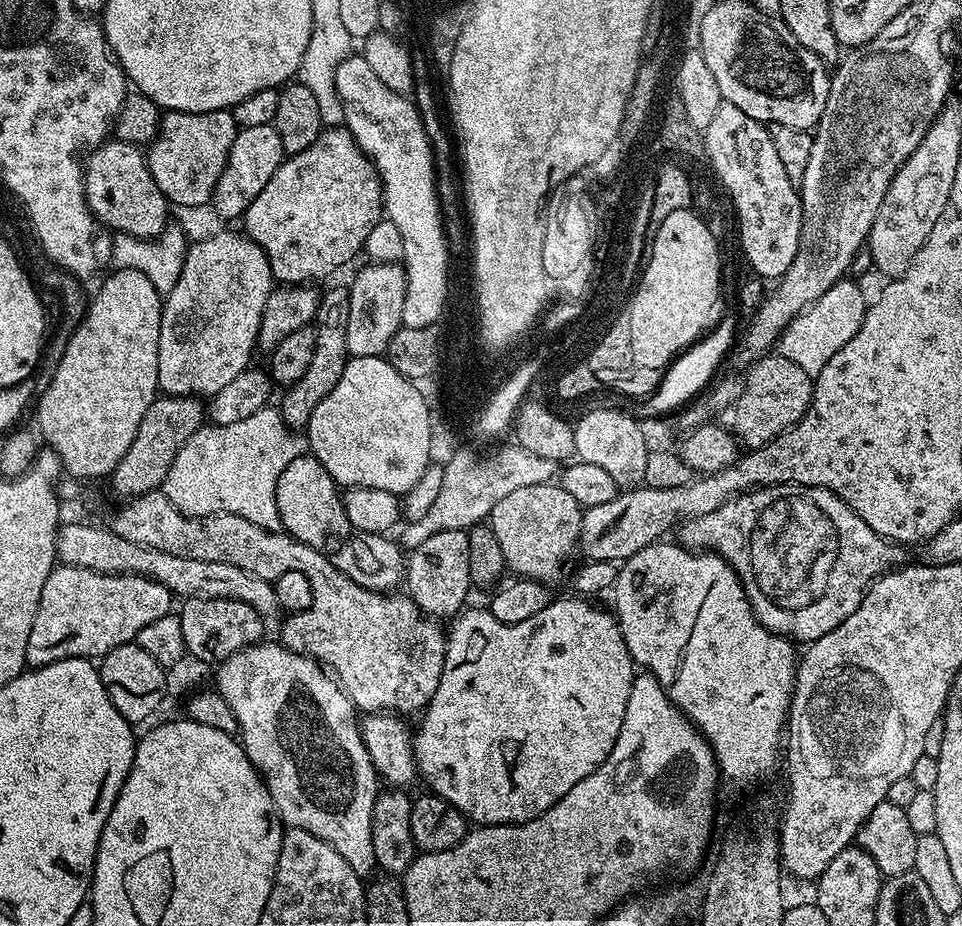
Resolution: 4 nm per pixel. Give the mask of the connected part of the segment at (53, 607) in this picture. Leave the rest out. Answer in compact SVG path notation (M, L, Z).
M53 567L50 578L46 578L46 586L42 586L42 598L38 602L38 614L34 614L34 626L30 626L26 661L31 667L41 668L70 658L103 658L110 650L133 643L142 626L169 615L173 611L172 603L172 592L166 590L162 582L145 576L107 576L85 568Z

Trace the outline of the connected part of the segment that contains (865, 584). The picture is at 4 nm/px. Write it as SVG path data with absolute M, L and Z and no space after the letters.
M772 484L768 488L742 492L736 499L718 506L718 510L710 510L710 514L689 516L679 525L679 532L679 543L685 548L714 552L735 570L752 613L763 628L796 642L817 640L822 634L830 634L834 626L842 626L842 622L858 610L872 581L906 560L903 547L870 530L842 498L825 488L801 484Z

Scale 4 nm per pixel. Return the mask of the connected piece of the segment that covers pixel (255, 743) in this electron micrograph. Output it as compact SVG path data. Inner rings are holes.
M279 642L264 643L254 643L248 648L230 654L230 658L221 660L215 669L215 672L217 671L216 684L214 684L215 691L220 692L222 698L226 698L226 706L230 706L230 710L234 710L234 718L240 727L238 739L244 745L244 753L250 758L250 762L256 767L256 771L260 773L264 784L268 787L268 793L274 802L279 819L288 828L306 830L310 834L314 834L314 838L322 838L322 842L326 842L326 846L334 846L334 850L338 850L338 854L342 854L342 858L346 858L346 862L350 862L350 870L354 870L361 878L371 877L377 871L376 859L374 858L374 838L372 837L372 814L374 802L378 795L378 787L376 788L378 777L374 770L374 762L370 762L366 742L360 733L358 709L352 703L351 698L344 693L344 689L340 687L336 677L329 674L324 665L317 660L312 660L297 652L291 652Z

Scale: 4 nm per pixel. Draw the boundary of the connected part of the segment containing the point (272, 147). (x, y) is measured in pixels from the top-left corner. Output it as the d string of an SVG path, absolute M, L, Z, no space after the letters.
M275 123L239 129L234 138L234 146L230 146L226 166L218 178L218 186L214 186L210 208L224 220L239 221L250 202L254 202L254 198L258 198L258 194L266 190L266 182L274 178L274 170L278 170L284 159L286 153Z

